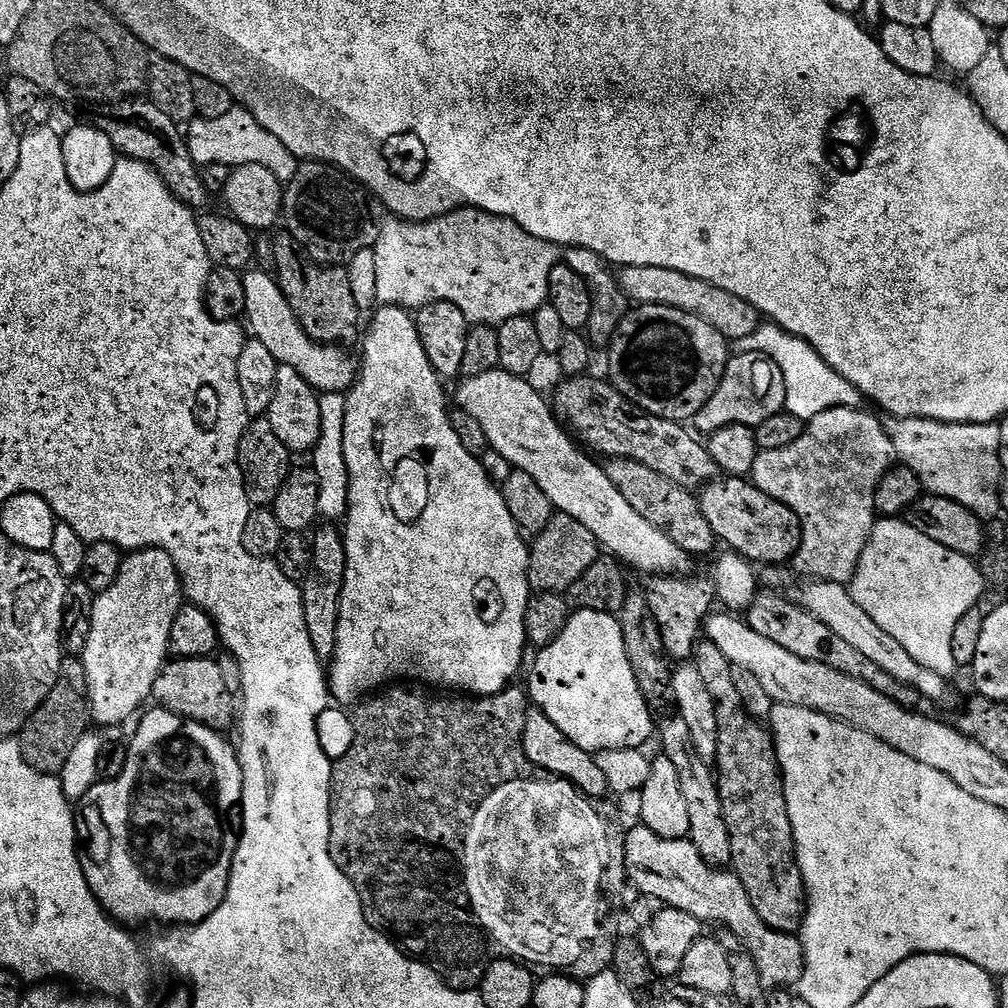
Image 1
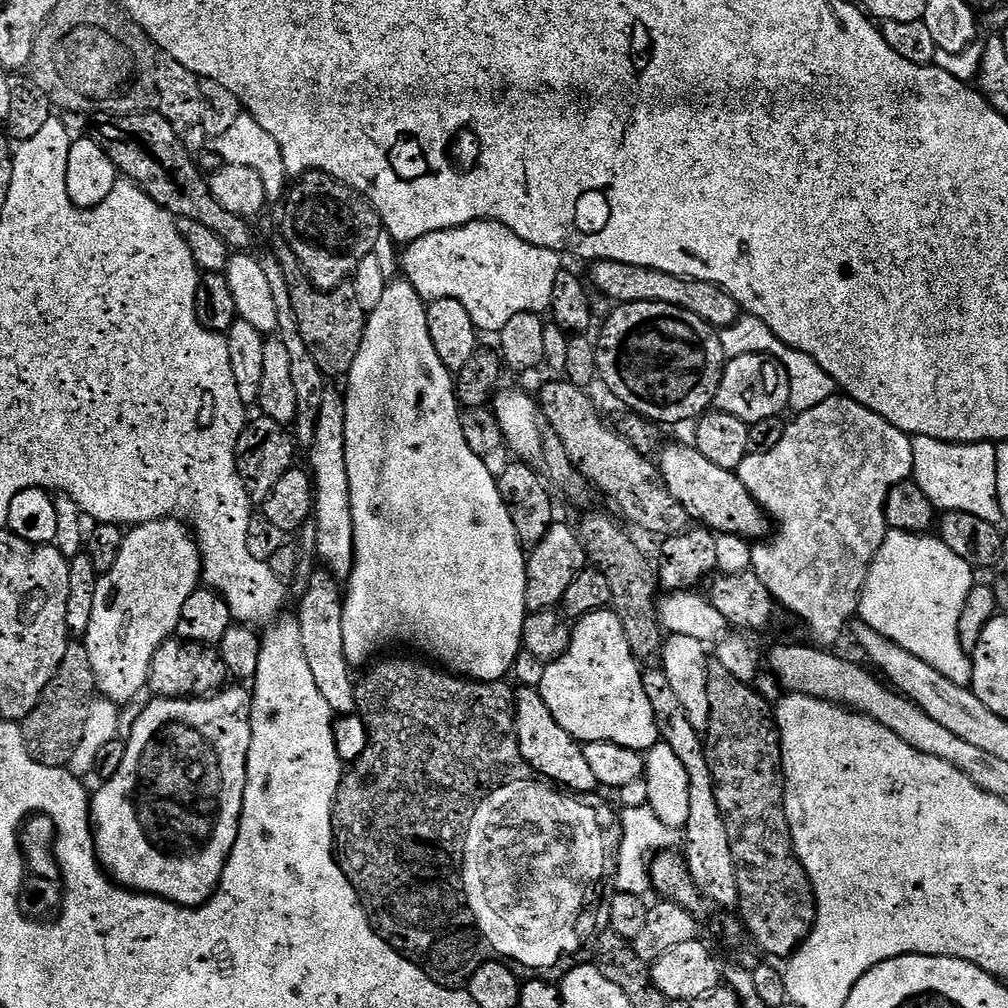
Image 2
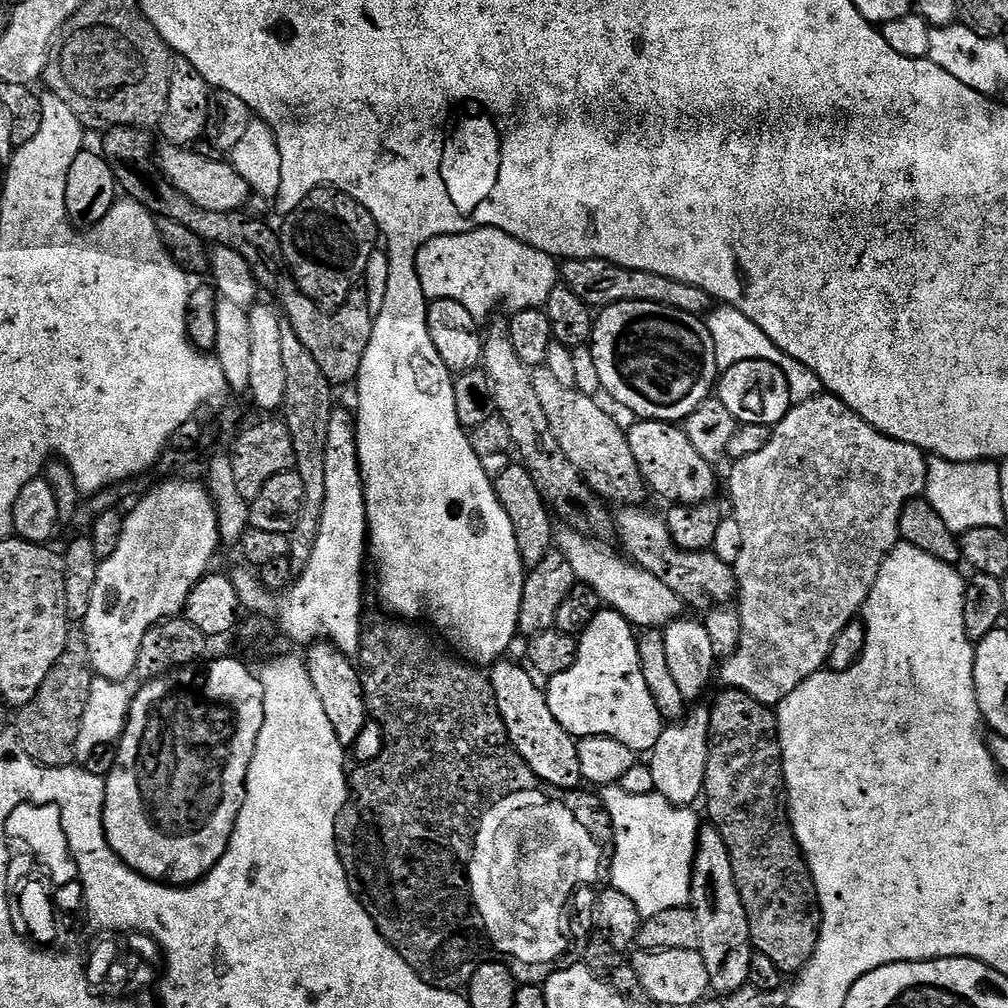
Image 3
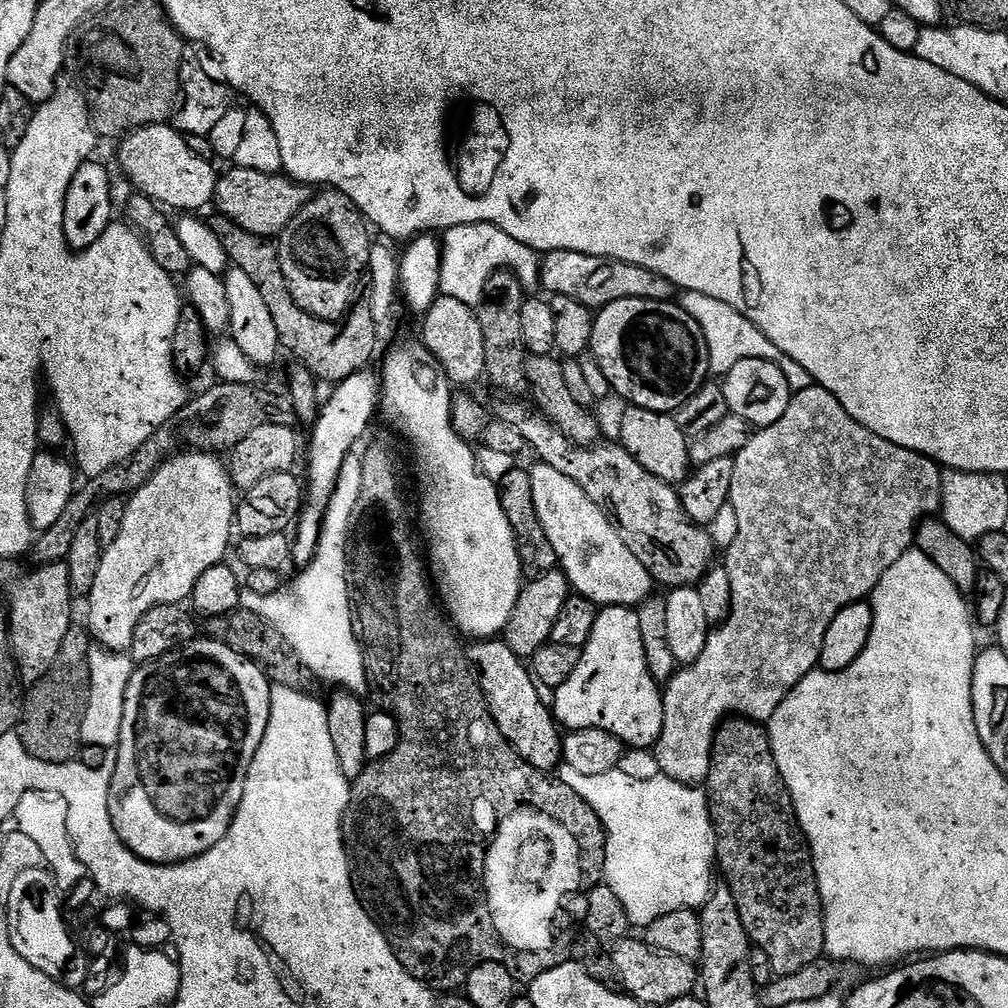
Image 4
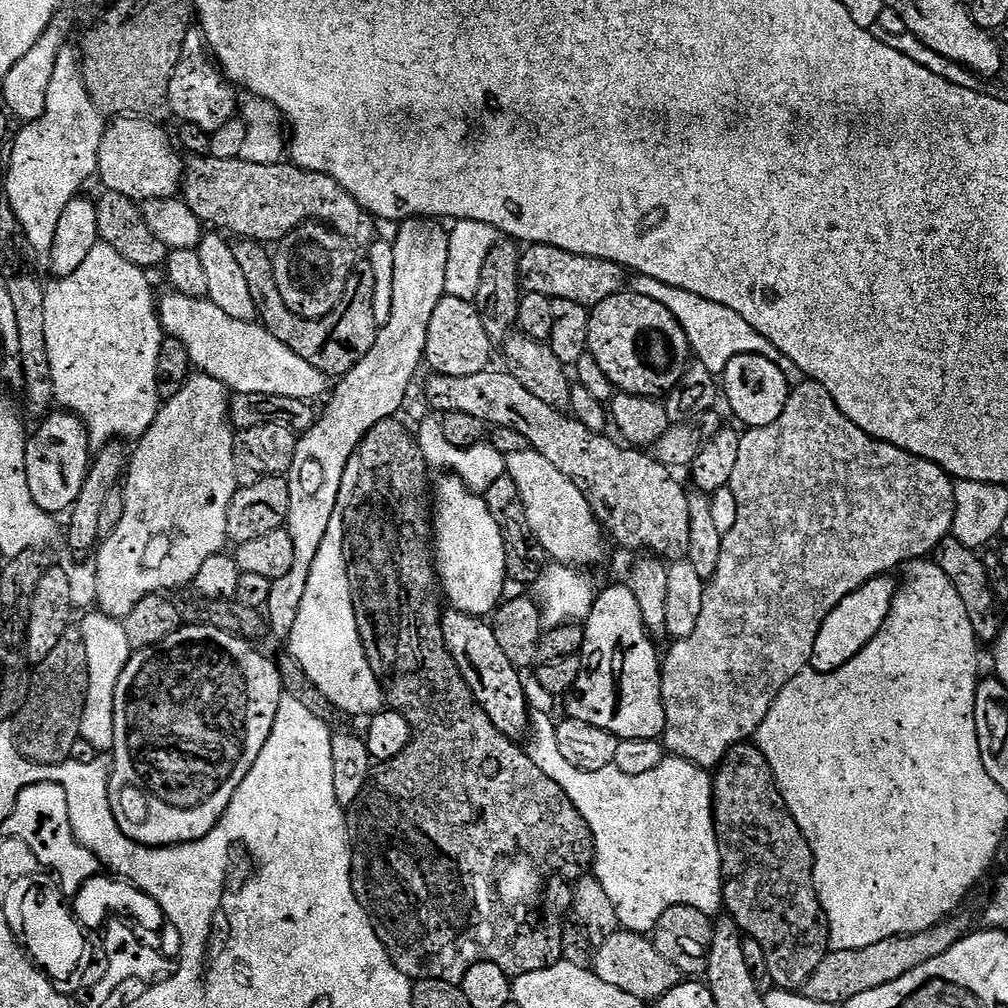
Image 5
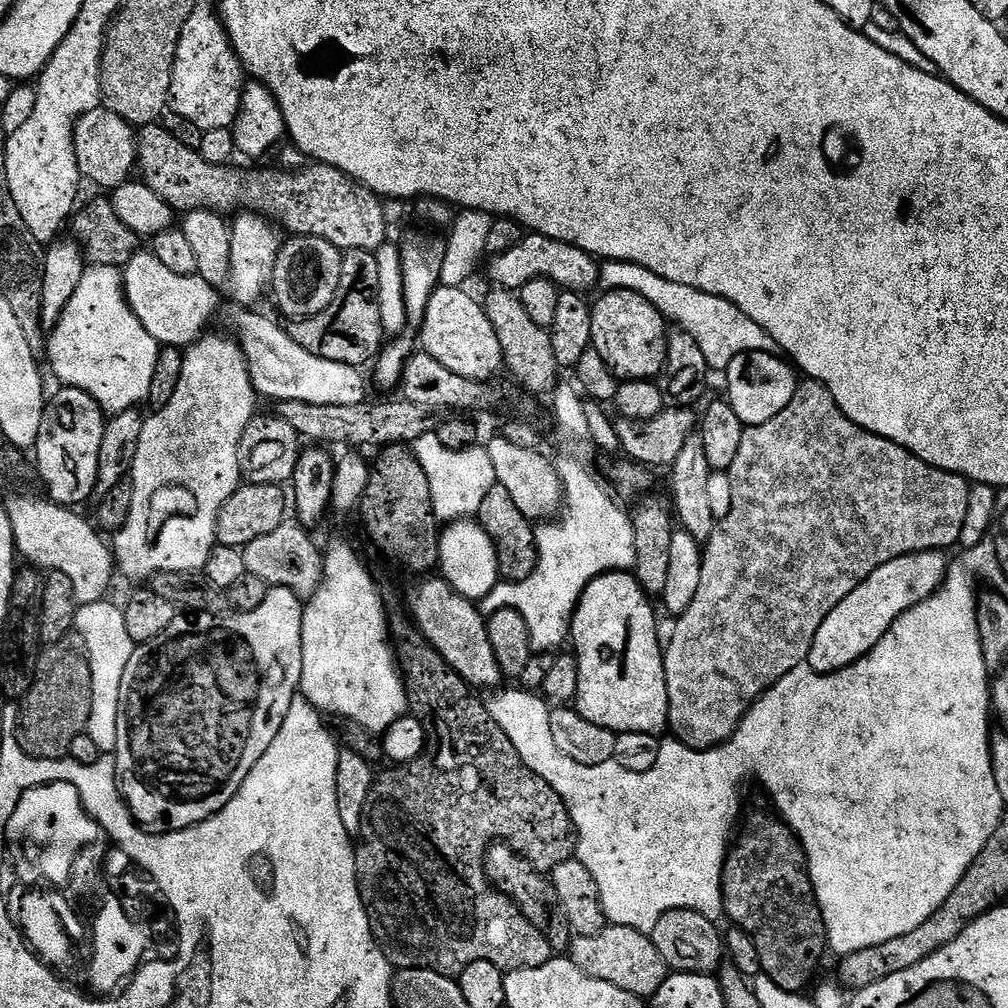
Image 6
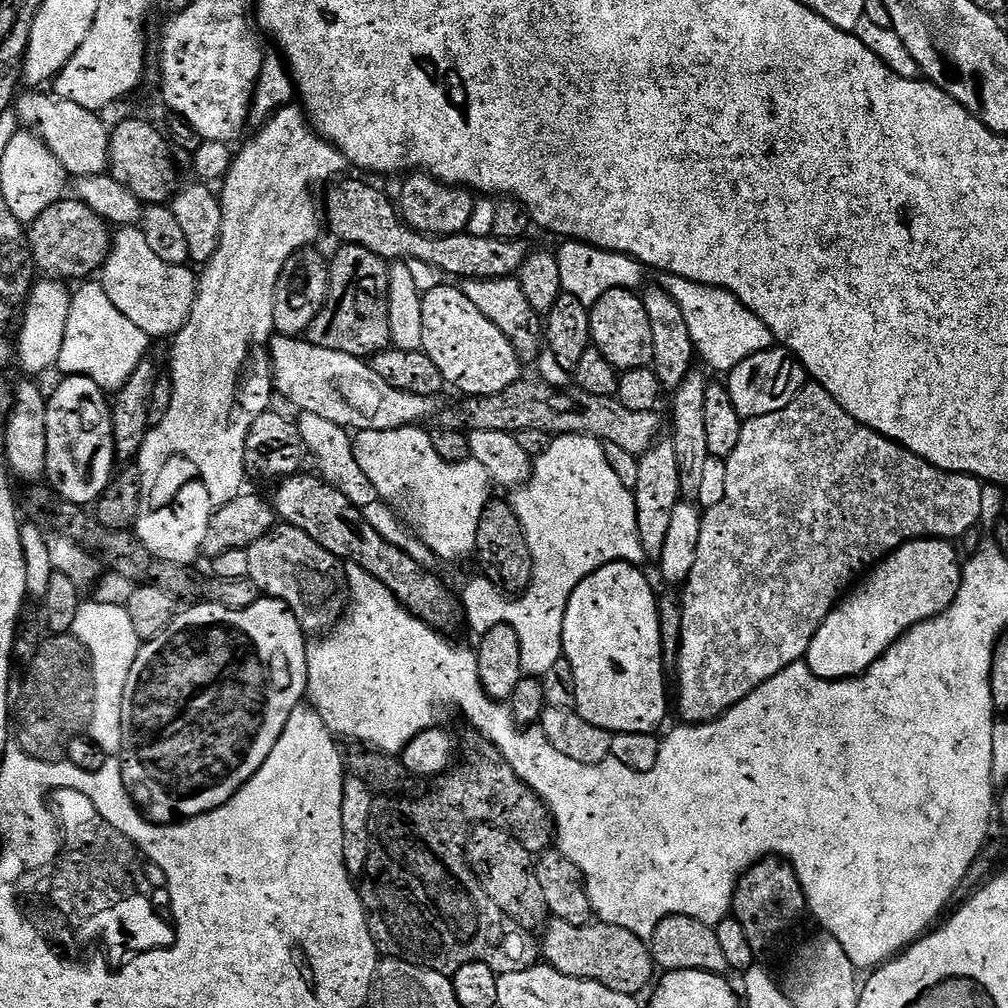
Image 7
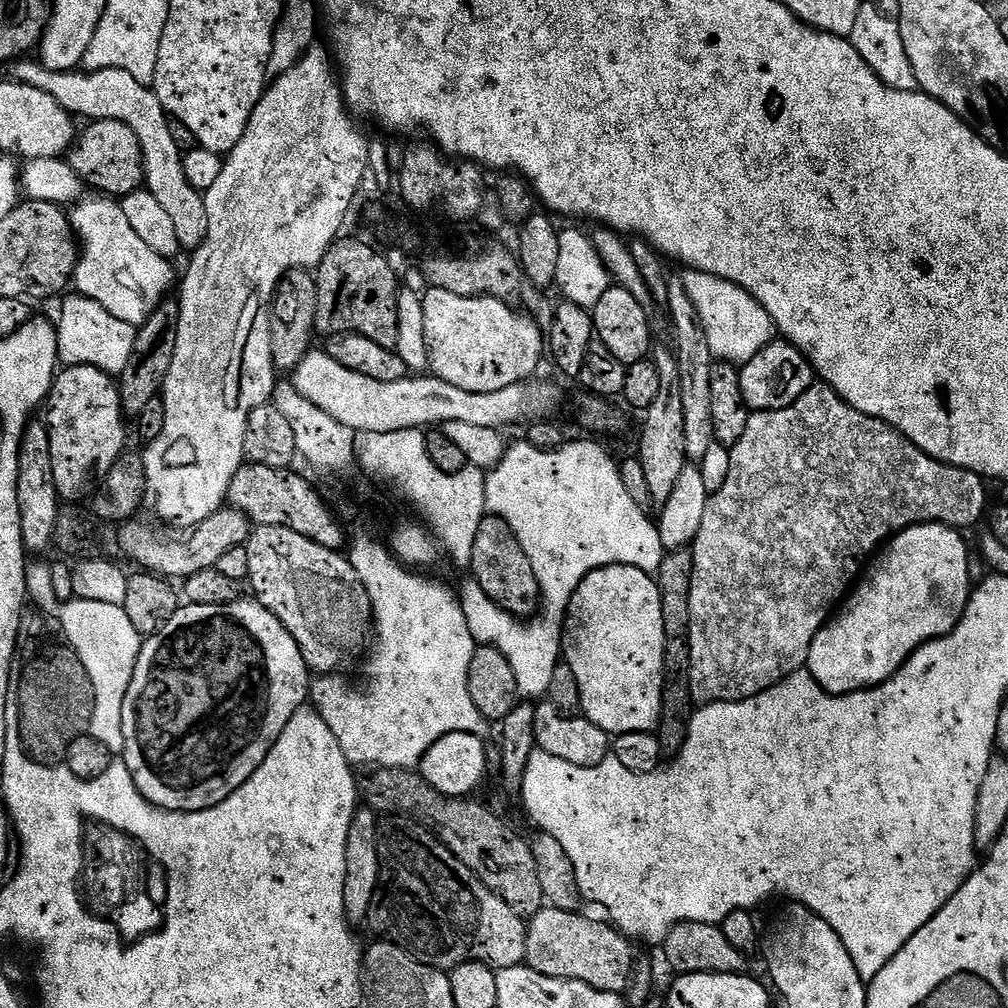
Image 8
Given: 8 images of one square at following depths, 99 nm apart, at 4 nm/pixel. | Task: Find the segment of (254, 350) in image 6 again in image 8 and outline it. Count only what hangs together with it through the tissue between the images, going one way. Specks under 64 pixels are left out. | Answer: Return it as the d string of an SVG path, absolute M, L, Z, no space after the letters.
M324 350L308 352L296 371L291 373L290 379L304 398L310 398L310 402L326 410L332 418L338 418L338 422L353 428L356 433L393 432L411 428L424 430L429 426L443 426L446 422L467 422L474 426L507 430L511 424L524 426L533 421L547 421L556 416L554 414L560 404L559 386L548 380L540 380L541 378L525 380L522 384L506 386L506 390L494 390L490 394L474 394L470 390L461 390L460 387L450 386L450 382L442 382L431 374L412 374L407 380L398 382L374 382L374 378L366 378L354 370L346 370L342 362L334 362L334 358L330 358Z

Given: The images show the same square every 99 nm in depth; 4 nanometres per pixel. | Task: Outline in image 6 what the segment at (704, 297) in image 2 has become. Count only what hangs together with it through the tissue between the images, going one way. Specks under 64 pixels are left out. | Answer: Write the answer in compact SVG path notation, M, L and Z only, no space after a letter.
M535 234L524 235L510 250L491 257L487 262L488 276L496 283L493 285L497 289L518 290L526 286L526 282L534 282L534 278L546 278L563 291L581 294L588 294L592 287L597 287L602 267L597 257L578 246Z

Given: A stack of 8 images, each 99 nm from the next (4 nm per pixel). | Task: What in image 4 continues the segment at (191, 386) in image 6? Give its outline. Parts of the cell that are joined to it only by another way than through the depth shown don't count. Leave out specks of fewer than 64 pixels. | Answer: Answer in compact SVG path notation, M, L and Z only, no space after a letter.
M184 450L173 455L157 472L152 474L151 478L137 492L131 493L124 509L122 530L118 530L118 538L114 538L114 542L103 549L100 565L98 566L98 578L94 578L92 591L86 597L89 624L87 624L87 627L90 629L91 639L99 647L107 648L112 652L131 649L134 630L138 626L138 622L142 622L144 615L152 610L154 606L162 606L163 604L183 605L191 597L194 582L198 582L198 578L202 578L202 574L206 574L206 570L210 570L210 566L219 564L225 559L224 555L228 552L228 543L232 540L232 532L234 536L234 496L232 500L232 495L234 495L232 477L228 475L225 461L219 455L211 452L198 452L195 450Z

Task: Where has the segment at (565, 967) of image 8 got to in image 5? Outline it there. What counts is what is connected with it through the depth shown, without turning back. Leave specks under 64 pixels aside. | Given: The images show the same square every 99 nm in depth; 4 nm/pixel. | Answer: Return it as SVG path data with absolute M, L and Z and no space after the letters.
M621 930L606 938L606 942L595 949L590 964L602 982L610 982L610 986L618 986L618 990L626 990L626 994L634 994L634 998L645 1002L662 999L682 982L678 966L674 966L674 962L669 962L667 958L662 958L647 935L637 932Z

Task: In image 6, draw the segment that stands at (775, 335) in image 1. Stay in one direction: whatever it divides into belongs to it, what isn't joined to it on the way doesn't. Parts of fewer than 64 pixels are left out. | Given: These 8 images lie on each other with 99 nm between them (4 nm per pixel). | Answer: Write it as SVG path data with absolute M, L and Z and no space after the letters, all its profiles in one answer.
M621 260L607 261L601 267L598 277L601 289L610 292L633 292L642 294L650 306L654 306L664 315L669 325L686 330L686 334L694 337L698 347L702 349L702 358L706 358L709 369L727 370L730 362L738 358L738 354L747 352L777 351L774 338L754 318L746 318L736 304L726 298L718 298L714 294L706 294L702 290L694 290L694 286L682 286L682 282L670 282L670 278L658 278L654 270L646 270L641 264L631 264Z

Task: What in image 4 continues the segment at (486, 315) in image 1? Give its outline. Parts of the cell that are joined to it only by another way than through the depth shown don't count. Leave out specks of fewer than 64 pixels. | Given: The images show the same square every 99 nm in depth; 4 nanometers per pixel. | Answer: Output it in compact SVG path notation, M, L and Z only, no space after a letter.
M467 224L449 228L443 233L440 250L440 290L450 298L458 298L466 307L475 309L486 290L486 282L495 272L509 271L526 290L540 288L541 253L510 238L493 224Z

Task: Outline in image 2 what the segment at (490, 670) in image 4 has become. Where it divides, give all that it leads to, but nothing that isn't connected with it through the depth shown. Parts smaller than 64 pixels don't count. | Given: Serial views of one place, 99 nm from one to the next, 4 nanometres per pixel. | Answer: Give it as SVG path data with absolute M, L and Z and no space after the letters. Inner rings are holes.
M524 688L515 693L516 701L516 737L518 746L522 750L522 758L535 770L536 775L561 789L572 794L592 794L598 785L594 773L586 762L586 754L580 743L550 714L550 706L542 698L542 694L535 688ZM584 792L584 793L580 793Z

